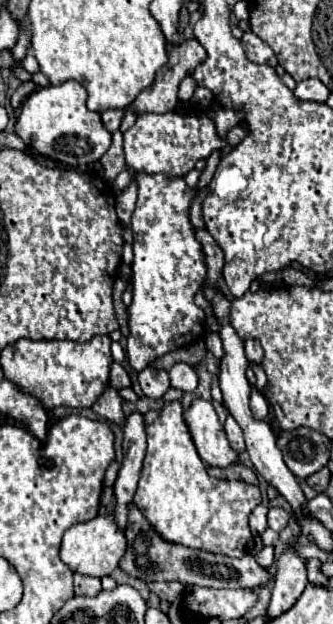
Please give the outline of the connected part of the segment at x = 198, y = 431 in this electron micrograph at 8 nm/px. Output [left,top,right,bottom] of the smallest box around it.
[184,398,238,468]

